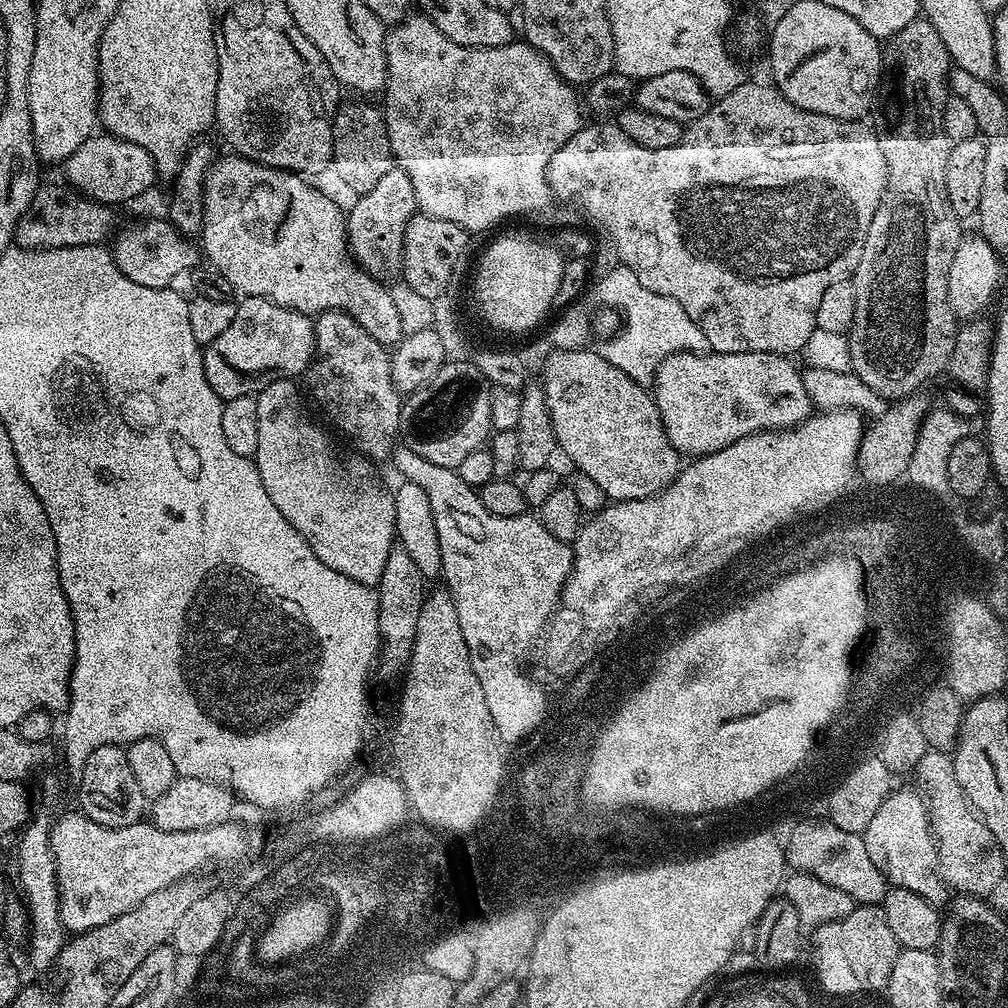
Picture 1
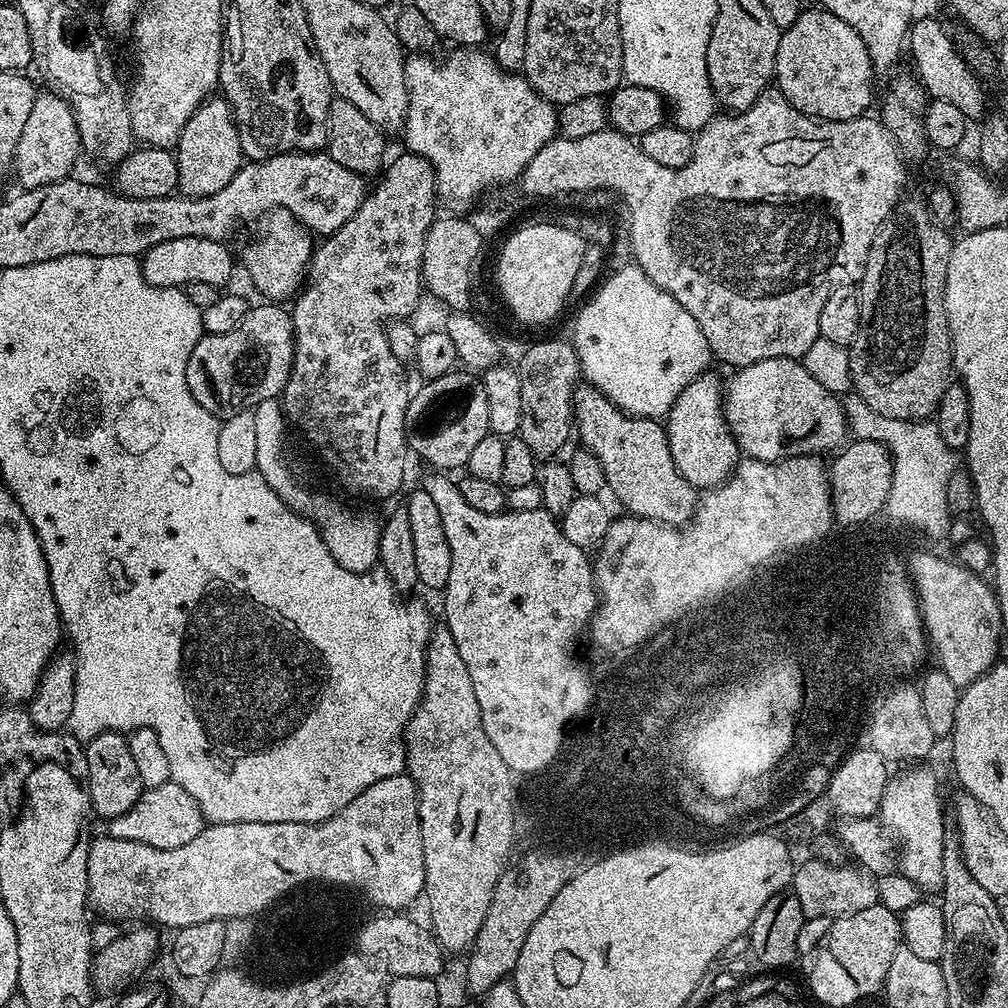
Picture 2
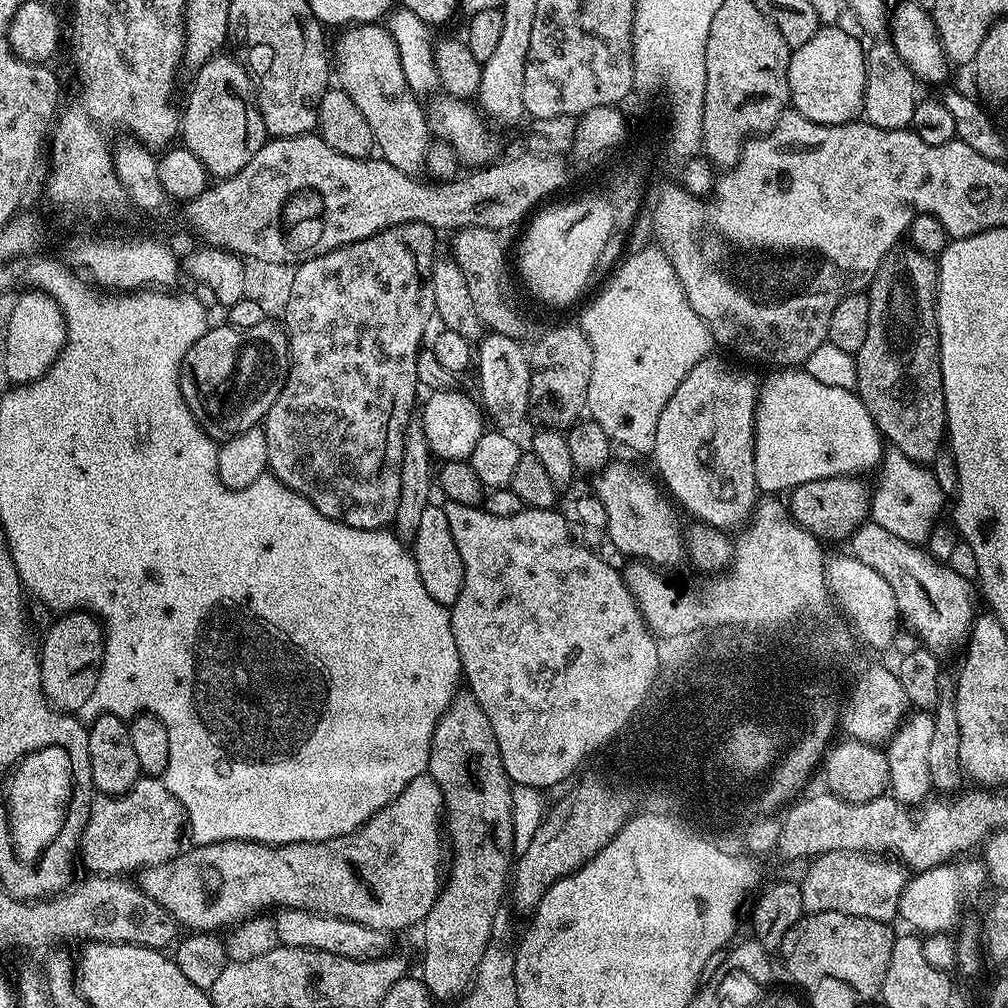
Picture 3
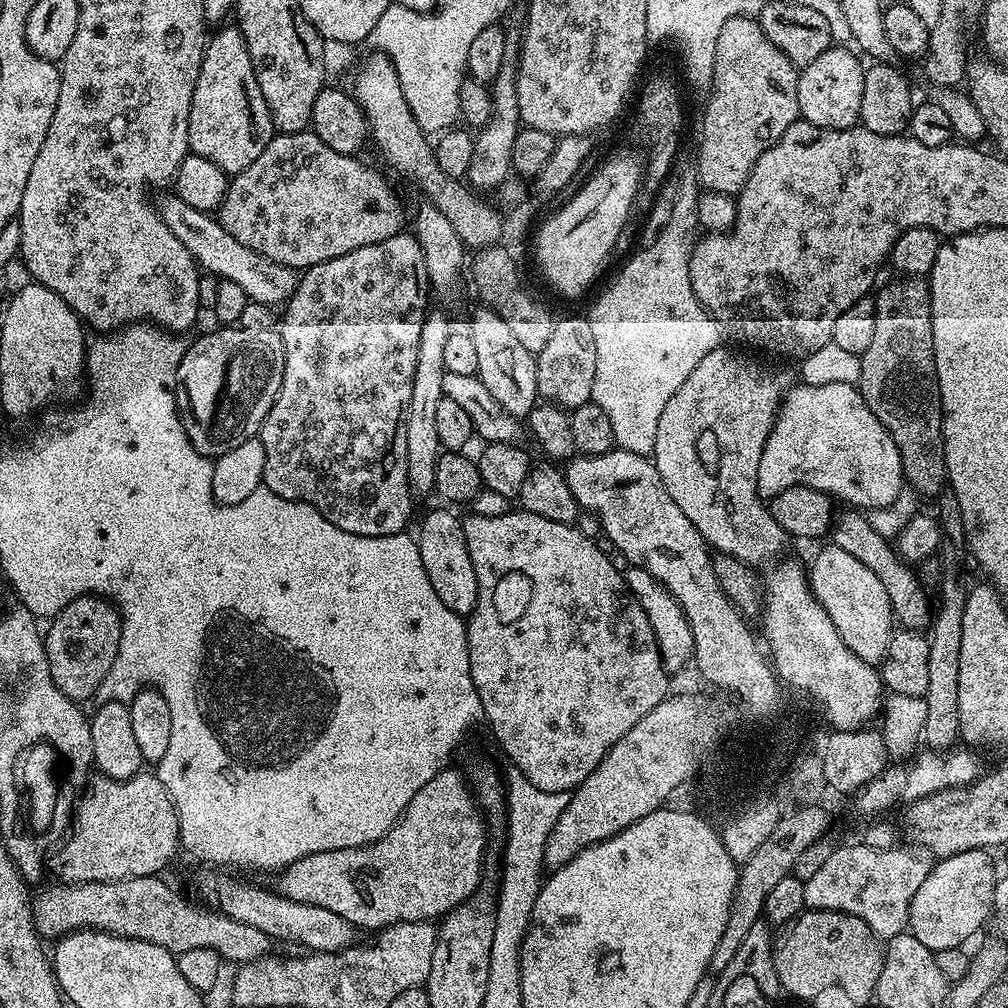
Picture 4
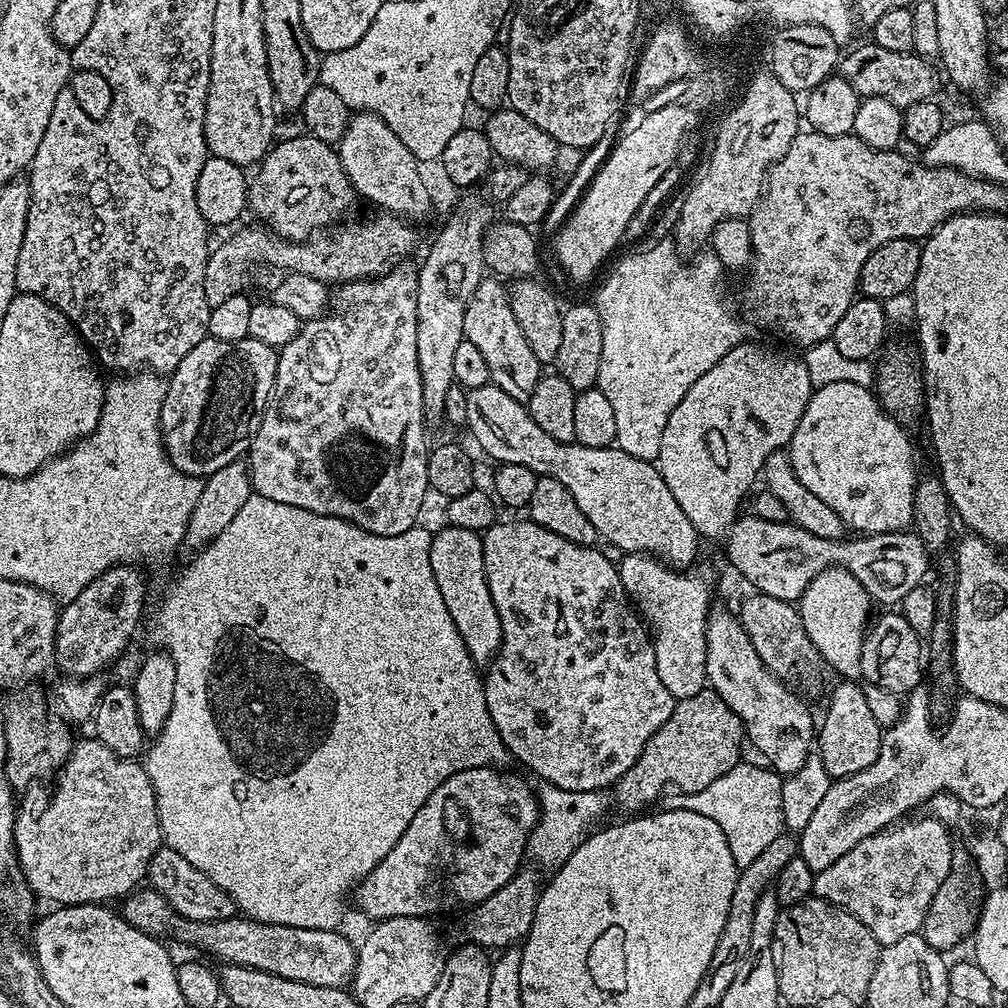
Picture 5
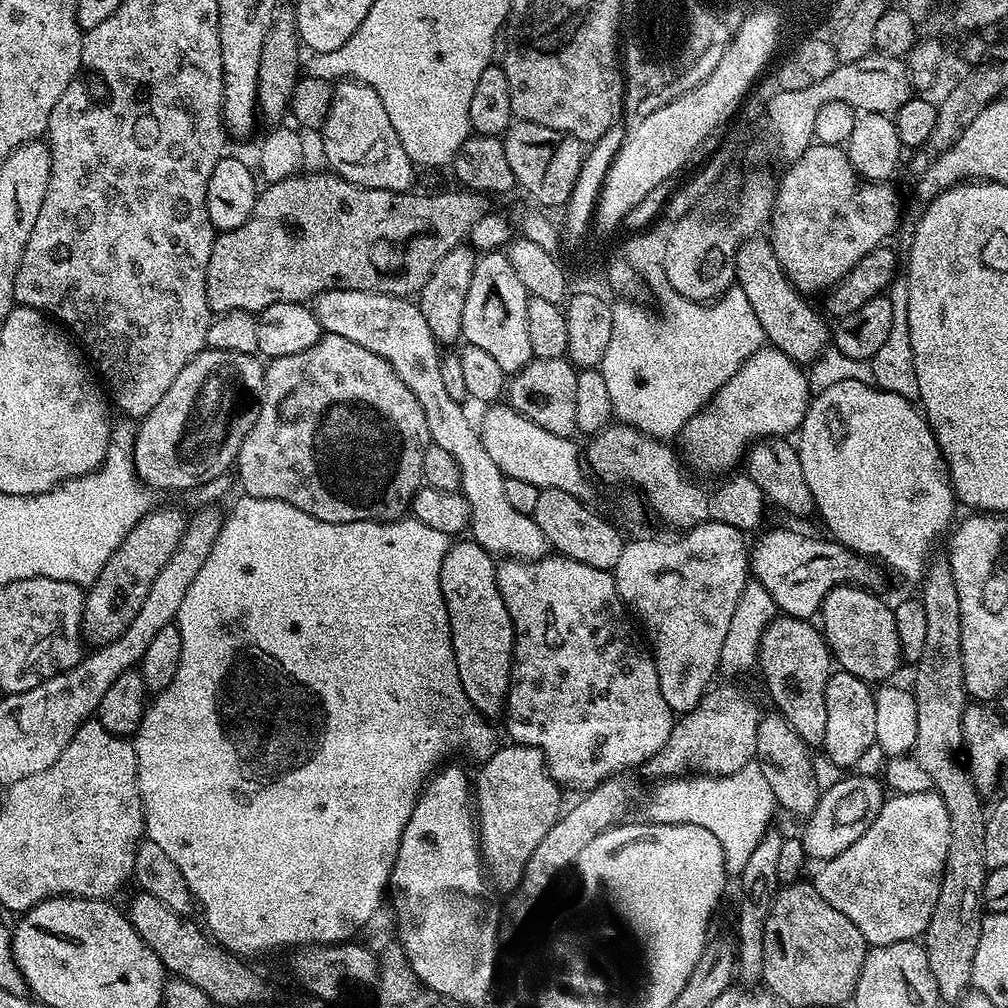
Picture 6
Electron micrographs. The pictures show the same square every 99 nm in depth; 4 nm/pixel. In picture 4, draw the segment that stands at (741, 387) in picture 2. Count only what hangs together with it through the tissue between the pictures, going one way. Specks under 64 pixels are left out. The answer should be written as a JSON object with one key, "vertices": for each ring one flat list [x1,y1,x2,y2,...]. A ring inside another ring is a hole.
{"vertices":[[797,383,797,388,792,388,783,393,780,402,780,413,776,416,774,426,770,430,770,438,766,438,766,446,762,450,762,462,758,462,758,491,761,497,771,498,777,496,782,490,793,488,801,484,807,488,813,488,819,492,826,492,832,497,833,501,849,504,847,507,852,510,868,510,864,508,872,508,871,510,887,510,892,507,892,503,898,498,898,494,905,487,904,467,900,461,900,451,898,446,894,446,894,438,890,438,890,434,882,426,882,422,878,422,878,418,874,418,874,414,870,410,870,406,866,406,866,402,862,398,859,387,855,384,831,384,830,386,810,386,809,384]]}

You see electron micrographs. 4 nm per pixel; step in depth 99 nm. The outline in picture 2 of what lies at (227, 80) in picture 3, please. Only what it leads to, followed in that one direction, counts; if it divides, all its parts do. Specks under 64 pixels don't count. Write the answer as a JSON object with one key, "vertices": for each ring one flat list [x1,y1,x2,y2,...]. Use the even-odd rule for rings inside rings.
{"vertices":[[209,98,198,106,198,110,194,110,190,122,186,122,182,130,180,141,176,143,174,155,178,166,179,195,206,198,210,194,218,194,218,190,234,178,246,157,240,145,236,117,227,100]]}

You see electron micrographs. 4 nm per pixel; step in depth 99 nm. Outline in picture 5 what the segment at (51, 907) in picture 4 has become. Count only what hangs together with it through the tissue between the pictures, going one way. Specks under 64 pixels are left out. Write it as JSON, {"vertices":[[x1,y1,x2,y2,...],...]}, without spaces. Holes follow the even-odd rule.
{"vertices":[[145,887,145,892,141,890,133,891,131,894,123,897,122,915,127,920,130,926,134,926,138,930,142,930,147,936,155,936,157,938,165,938,169,936,172,940,177,940,180,944,189,944,192,948,201,948,204,952,209,952,212,956,217,956,220,962,224,964,237,964,238,966,250,966,254,970,266,970,266,974,278,974,278,978,290,978,294,982,306,982,307,984,313,984,314,986,330,986,331,988,344,988,351,985,352,976,356,973,356,954,358,951,357,945,351,944,346,937,343,936,343,931,333,930,331,928,295,928,294,926,278,926,277,924,260,924,257,920,250,920,247,918,233,918,230,920,217,920,215,922,211,920,194,921,187,920,180,916,176,911,171,908,166,902,166,898,162,898,162,894,158,894,152,889,152,887]]}

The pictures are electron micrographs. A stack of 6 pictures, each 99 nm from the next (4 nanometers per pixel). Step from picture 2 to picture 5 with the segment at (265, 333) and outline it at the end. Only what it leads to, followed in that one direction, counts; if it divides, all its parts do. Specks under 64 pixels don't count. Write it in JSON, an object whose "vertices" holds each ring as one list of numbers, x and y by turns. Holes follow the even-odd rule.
{"vertices":[[205,338,198,342,198,346,194,346,194,350,190,350,190,354,186,354,170,373,166,398,162,402,160,435,164,438,168,461,188,476,207,478,214,474,214,470,222,470,222,466,241,459,264,416,277,370,277,349,266,346,266,342,251,338,238,342]]}

